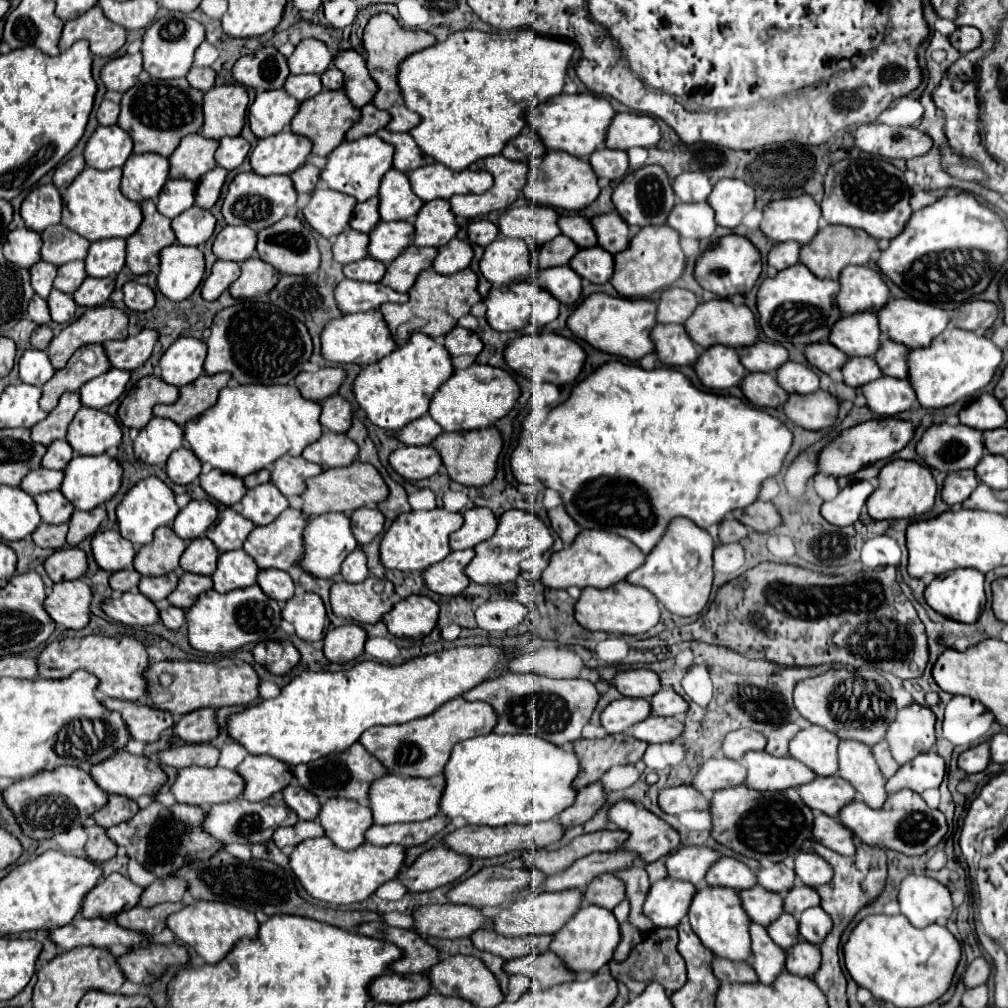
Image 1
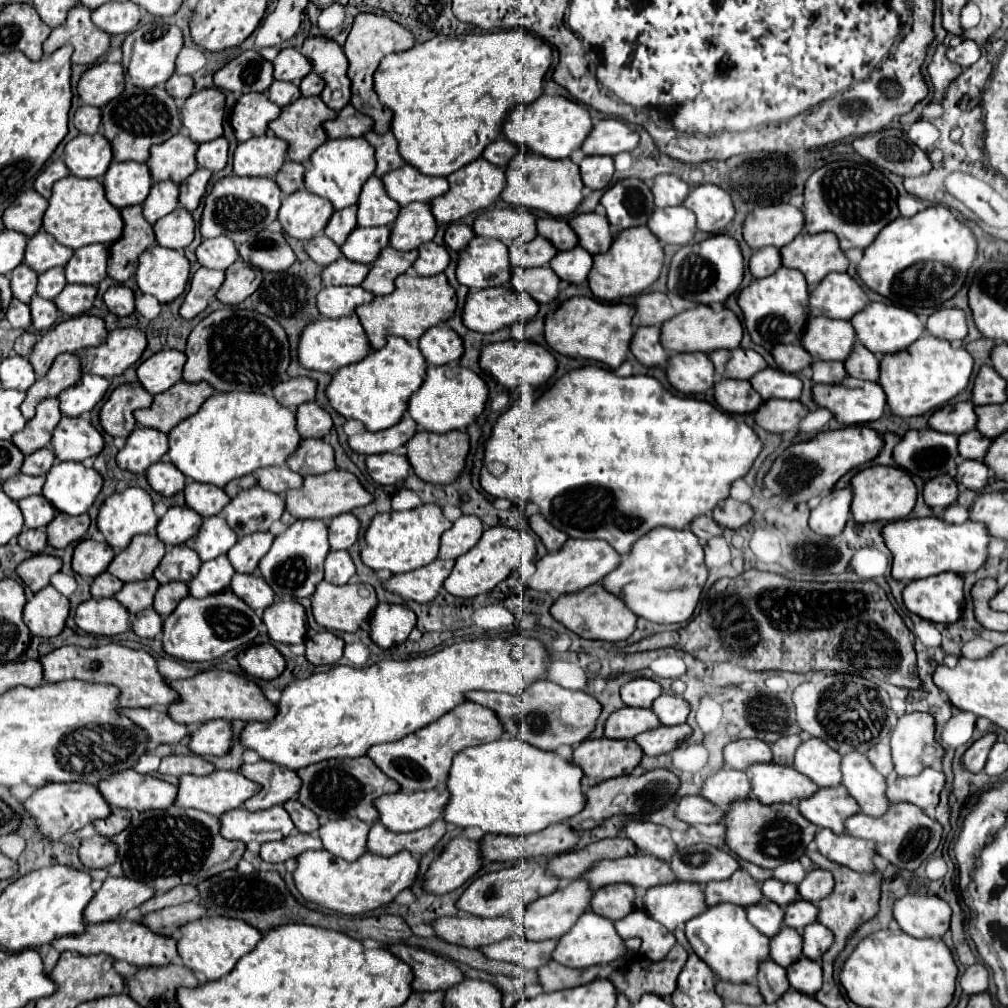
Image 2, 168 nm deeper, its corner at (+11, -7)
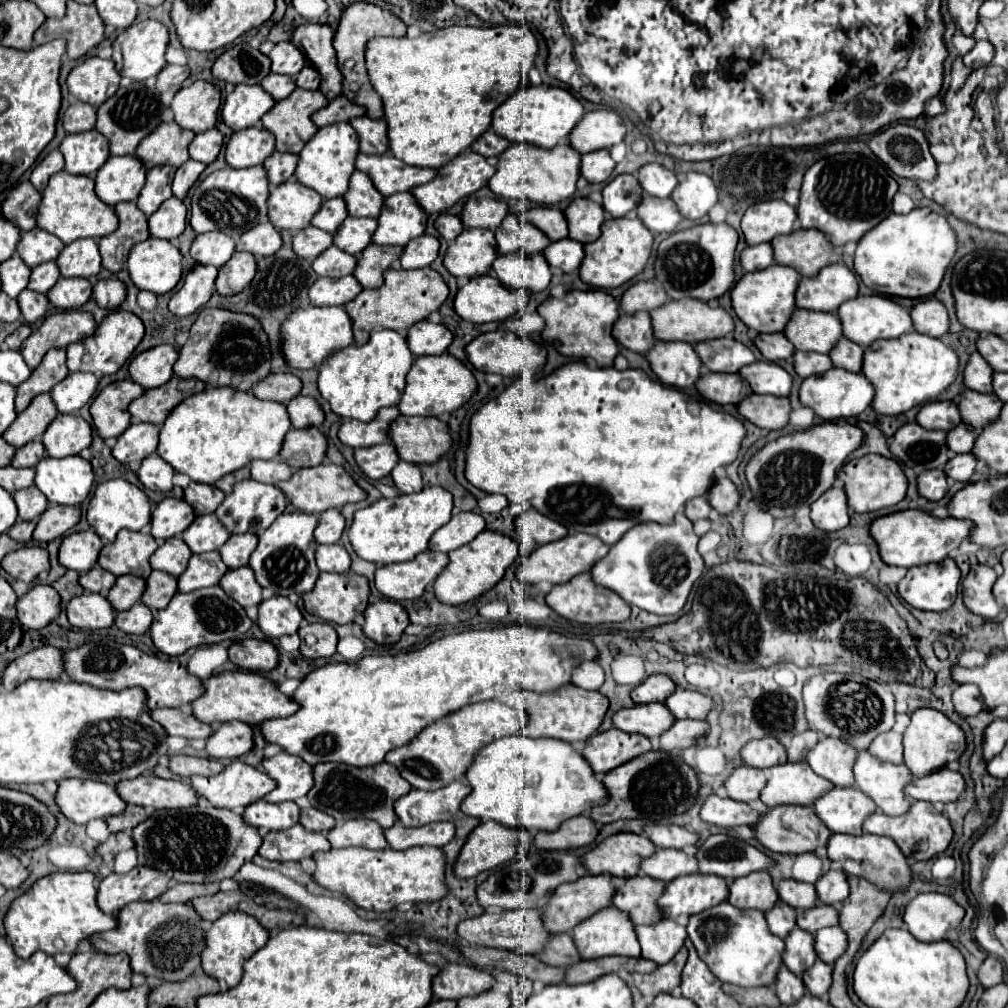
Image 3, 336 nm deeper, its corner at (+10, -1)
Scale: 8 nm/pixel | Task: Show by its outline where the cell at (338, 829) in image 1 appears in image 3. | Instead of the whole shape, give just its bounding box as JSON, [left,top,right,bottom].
[328,819,386,849]

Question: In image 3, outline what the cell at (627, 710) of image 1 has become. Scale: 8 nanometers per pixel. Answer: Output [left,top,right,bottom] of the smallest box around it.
[614,703,676,741]

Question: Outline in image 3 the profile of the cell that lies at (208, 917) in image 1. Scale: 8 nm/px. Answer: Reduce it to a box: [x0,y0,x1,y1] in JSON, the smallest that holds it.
[202,911,270,987]

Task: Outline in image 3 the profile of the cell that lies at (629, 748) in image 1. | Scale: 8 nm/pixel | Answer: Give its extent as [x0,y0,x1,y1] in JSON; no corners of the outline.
[582,729,650,775]

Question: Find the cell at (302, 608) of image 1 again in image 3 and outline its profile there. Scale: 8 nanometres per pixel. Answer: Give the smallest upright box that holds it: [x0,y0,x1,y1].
[258,595,302,639]

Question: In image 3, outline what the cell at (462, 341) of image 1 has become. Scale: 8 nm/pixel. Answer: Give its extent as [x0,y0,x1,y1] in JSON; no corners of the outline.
[406,319,452,355]

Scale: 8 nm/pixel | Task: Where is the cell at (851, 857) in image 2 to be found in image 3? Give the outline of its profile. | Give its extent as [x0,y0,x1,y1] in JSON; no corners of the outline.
[828,833,914,893]

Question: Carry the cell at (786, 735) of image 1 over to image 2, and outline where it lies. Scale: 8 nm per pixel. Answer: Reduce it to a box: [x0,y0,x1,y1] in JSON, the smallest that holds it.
[771,735,801,765]

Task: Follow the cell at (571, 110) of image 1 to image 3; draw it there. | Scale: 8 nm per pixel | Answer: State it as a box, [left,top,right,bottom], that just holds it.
[492,85,584,149]

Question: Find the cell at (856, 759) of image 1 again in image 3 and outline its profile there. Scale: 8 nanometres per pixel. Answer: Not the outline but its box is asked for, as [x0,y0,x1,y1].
[854,751,914,815]

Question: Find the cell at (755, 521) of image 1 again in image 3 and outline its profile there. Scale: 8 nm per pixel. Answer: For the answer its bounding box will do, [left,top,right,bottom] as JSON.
[708,477,738,515]

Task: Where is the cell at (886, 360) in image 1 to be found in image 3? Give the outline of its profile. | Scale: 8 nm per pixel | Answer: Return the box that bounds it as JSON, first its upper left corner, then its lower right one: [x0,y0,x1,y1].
[828,337,864,373]

